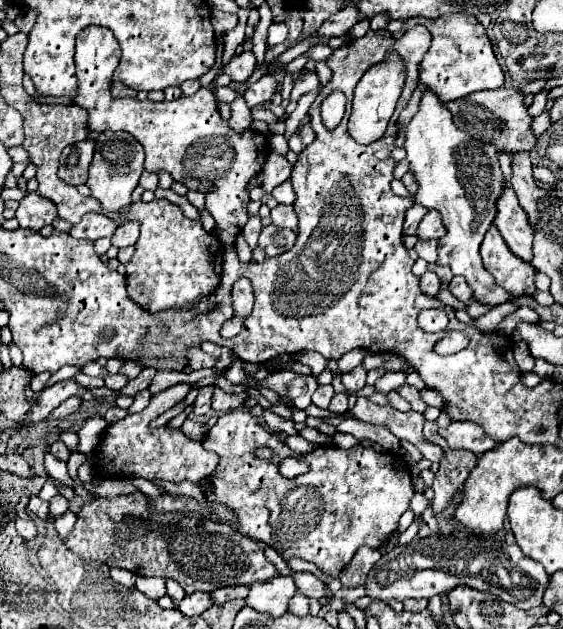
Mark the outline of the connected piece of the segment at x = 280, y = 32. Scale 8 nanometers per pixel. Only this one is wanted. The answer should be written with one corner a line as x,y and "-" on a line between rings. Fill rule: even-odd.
272,23
268,29
268,47
274,47
278,43
282,43
288,35
288,27
286,23

